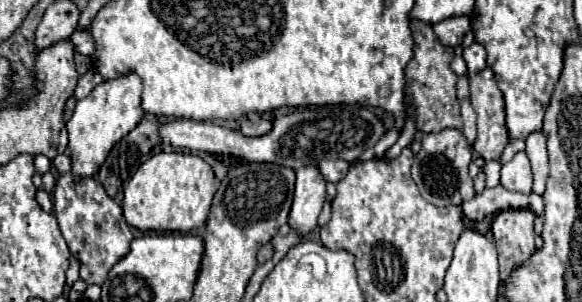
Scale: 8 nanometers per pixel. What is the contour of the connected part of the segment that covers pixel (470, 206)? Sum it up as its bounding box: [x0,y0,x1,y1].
[461,186,529,222]

